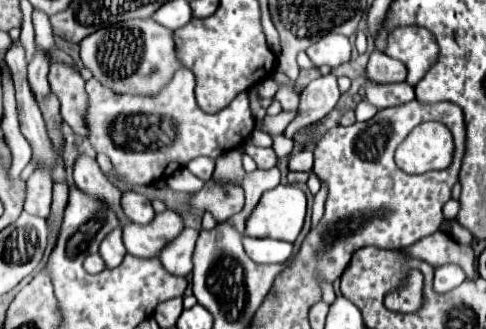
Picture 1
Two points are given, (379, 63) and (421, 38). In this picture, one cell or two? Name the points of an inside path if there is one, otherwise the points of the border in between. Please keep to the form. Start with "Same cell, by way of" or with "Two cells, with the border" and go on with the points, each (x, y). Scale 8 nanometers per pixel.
Two cells, with the border (385, 53), (386, 55), (393, 57), (395, 60), (402, 61), (402, 63), (406, 66), (406, 82)

